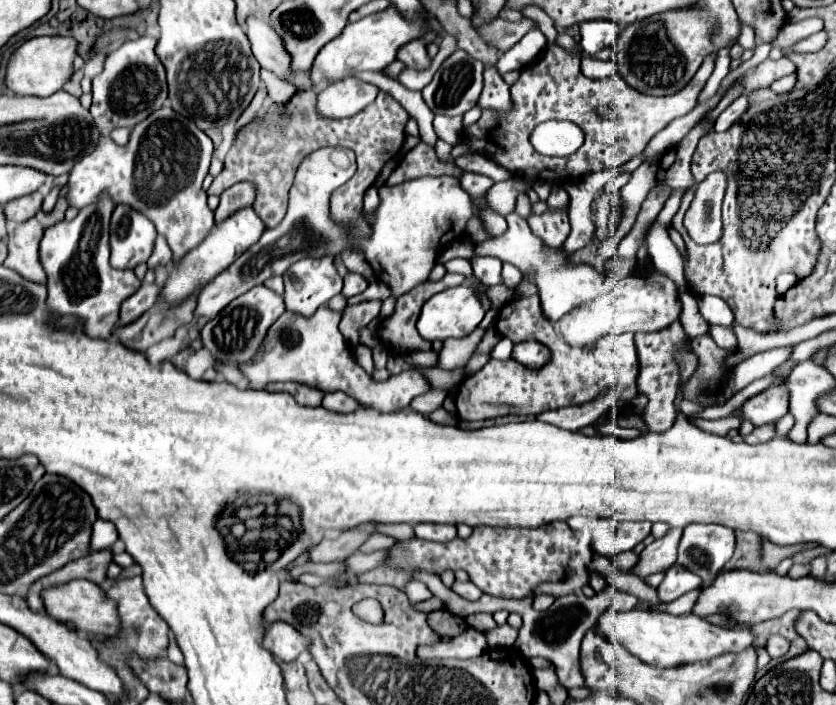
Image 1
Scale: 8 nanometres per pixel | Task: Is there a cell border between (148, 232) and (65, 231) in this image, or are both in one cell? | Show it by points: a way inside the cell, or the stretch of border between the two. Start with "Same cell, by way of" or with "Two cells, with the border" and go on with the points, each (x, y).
Two cells, with the border (115, 206), (109, 225), (111, 252), (109, 261), (118, 270), (130, 269), (134, 271)

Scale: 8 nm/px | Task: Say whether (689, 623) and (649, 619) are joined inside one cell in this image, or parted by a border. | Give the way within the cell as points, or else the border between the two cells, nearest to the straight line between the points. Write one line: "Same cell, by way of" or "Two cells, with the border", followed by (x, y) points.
Same cell, by way of (649, 623)

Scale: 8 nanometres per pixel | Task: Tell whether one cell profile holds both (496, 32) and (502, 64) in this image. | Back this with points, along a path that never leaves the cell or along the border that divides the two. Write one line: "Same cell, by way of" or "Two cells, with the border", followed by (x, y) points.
Two cells, with the border (501, 54), (510, 50), (511, 47), (517, 41), (520, 41), (528, 32), (530, 32), (530, 30), (538, 29)

